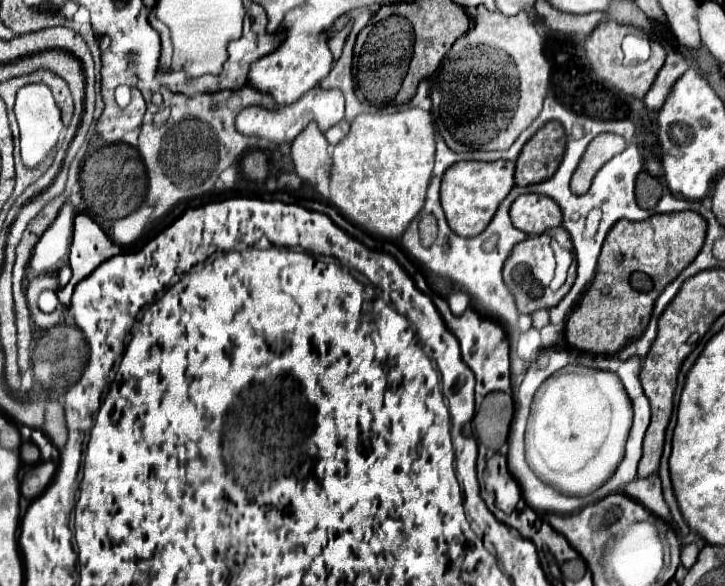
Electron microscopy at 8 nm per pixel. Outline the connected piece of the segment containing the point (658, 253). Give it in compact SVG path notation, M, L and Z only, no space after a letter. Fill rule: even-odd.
M670 212L670 214L654 214L648 220L642 222L630 222L630 220L620 220L614 224L610 230L600 258L598 258L598 268L596 268L596 278L582 298L580 306L568 316L566 320L566 340L572 348L584 350L584 352L596 352L596 354L614 354L622 350L626 344L634 342L640 338L644 328L650 322L654 302L662 294L662 290L696 258L700 252L704 238L706 238L706 220L698 212ZM632 272L646 272L654 280L654 288L650 292L638 292L630 286L630 274Z

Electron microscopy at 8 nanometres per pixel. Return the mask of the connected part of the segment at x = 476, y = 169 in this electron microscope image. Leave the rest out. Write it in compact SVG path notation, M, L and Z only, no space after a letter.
M512 160L496 162L456 162L450 166L442 178L440 200L448 220L448 226L458 236L478 236L490 224L500 202L514 188L514 168Z

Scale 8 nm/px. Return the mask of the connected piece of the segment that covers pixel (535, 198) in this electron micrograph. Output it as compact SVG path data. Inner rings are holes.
M522 194L510 208L512 224L526 234L542 234L562 224L560 206L544 194Z

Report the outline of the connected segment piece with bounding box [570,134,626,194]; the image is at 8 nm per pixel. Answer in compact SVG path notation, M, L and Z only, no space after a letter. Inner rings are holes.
M600 134L596 136L590 144L588 150L580 162L580 166L576 168L574 176L572 176L572 192L574 194L586 194L590 190L590 184L596 176L596 172L616 154L620 154L626 148L626 140L622 136L616 134Z

